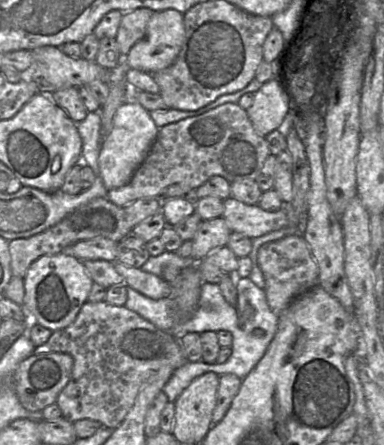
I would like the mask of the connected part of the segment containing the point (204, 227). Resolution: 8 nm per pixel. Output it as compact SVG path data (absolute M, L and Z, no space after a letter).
M223 217L202 221L192 240L191 257L201 261L211 252L226 246L231 232Z

